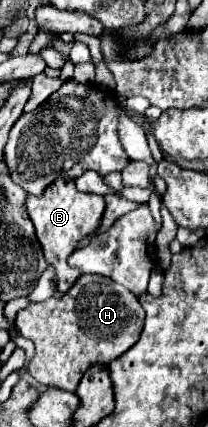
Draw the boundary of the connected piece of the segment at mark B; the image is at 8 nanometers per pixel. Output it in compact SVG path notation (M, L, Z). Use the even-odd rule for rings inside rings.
M67 177L55 179L53 185L47 187L45 193L41 193L39 197L27 195L27 213L29 213L29 217L31 217L33 225L35 225L37 239L41 243L45 261L49 265L53 265L55 271L57 271L59 291L69 291L69 287L81 275L77 269L67 265L67 257L75 251L77 241L81 241L83 237L91 235L99 227L103 209L105 209L105 201L103 201L101 195L81 193L75 187L75 181L67 179Z

